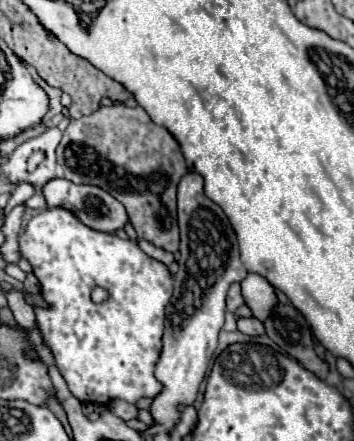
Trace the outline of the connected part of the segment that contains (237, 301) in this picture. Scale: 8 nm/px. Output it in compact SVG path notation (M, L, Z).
M235 282L231 284L229 292L227 292L227 312L235 312L239 306L243 306L243 296L241 296L241 286Z

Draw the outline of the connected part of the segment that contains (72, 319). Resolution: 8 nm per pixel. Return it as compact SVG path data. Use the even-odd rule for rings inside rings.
M51 208L31 218L19 238L21 254L33 266L41 284L41 296L47 302L45 308L35 308L37 326L41 328L45 342L51 346L69 390L81 402L101 404L109 404L117 398L129 404L135 404L141 396L153 398L161 390L161 384L157 384L153 376L153 368L161 352L165 306L173 294L173 280L167 266L149 258L131 240L85 228L85 224L65 208ZM95 286L109 292L109 298L101 304L91 302L91 290Z

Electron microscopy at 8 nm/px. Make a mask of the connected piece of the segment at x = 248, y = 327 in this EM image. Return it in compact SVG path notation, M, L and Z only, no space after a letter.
M239 318L237 328L239 328L239 332L243 332L247 336L263 336L265 334L265 326L257 318Z

